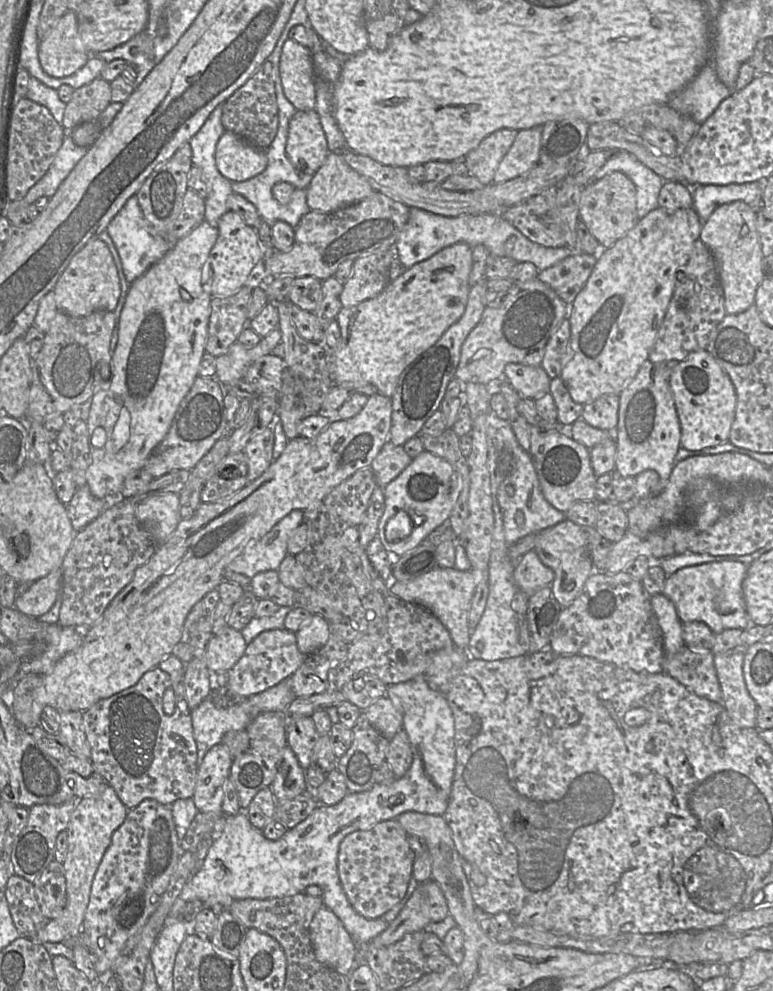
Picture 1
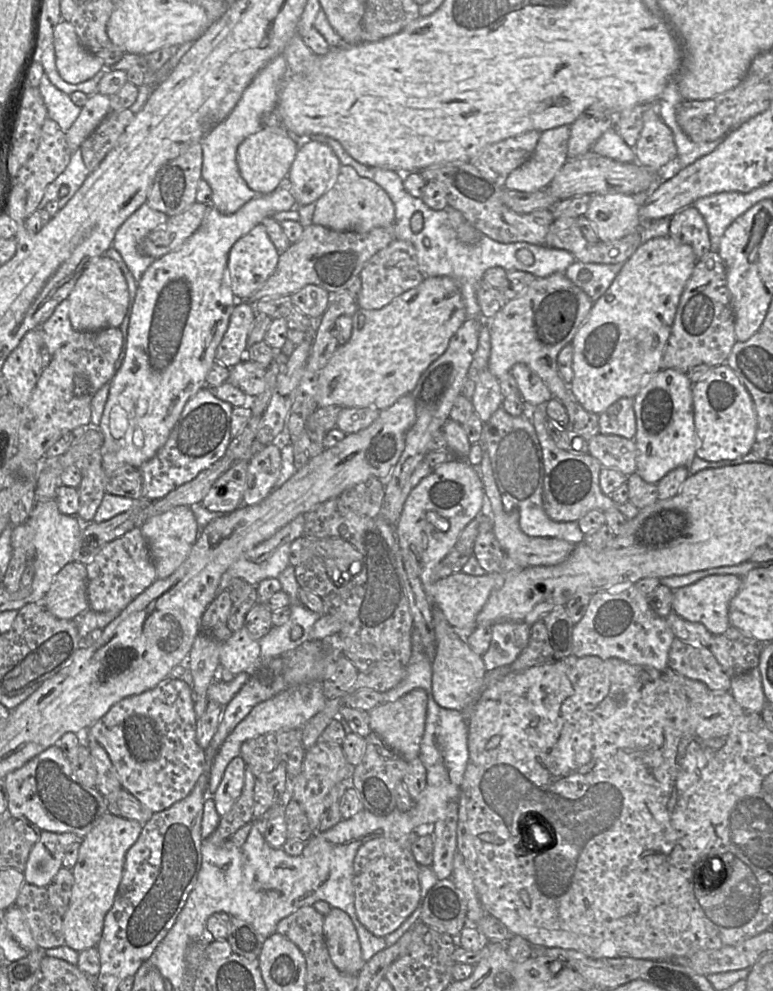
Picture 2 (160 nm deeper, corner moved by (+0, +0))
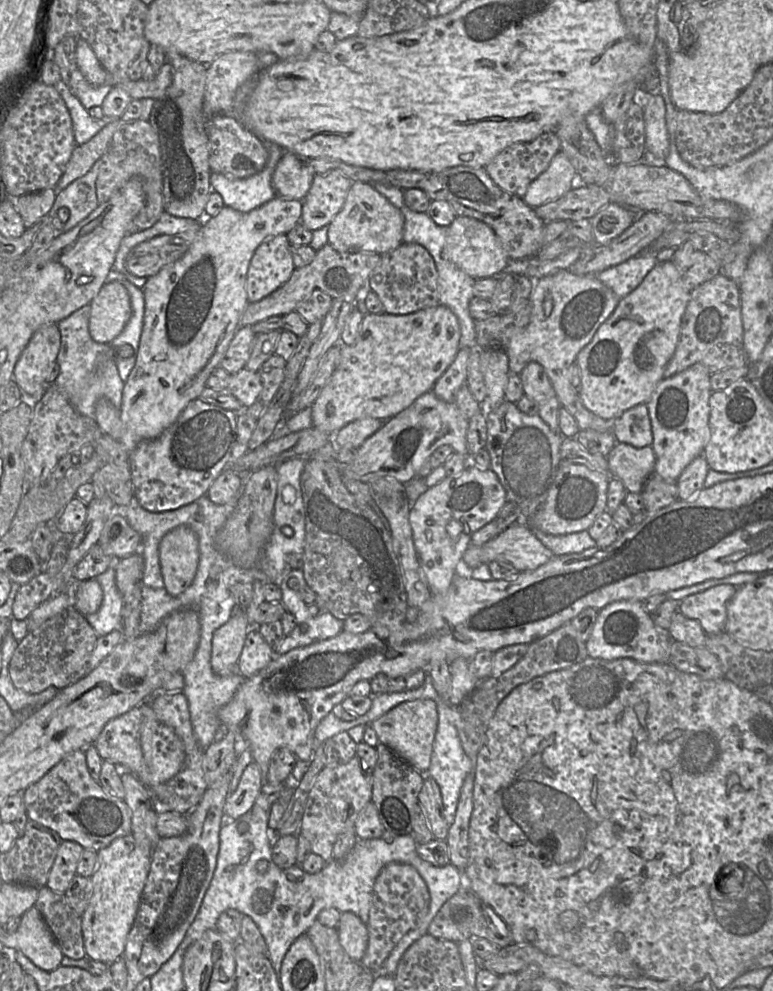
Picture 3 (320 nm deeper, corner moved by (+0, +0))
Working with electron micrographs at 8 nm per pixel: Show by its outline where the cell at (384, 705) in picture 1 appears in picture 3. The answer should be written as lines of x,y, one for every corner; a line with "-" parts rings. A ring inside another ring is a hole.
432,699
405,701
371,723
379,741
416,770
426,773
431,763
438,727
437,705

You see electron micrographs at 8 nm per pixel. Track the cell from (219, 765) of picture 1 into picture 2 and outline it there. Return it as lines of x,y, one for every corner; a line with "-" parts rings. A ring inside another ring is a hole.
241,757
232,759
227,765
216,791
212,795
220,817
225,816
242,793
246,764

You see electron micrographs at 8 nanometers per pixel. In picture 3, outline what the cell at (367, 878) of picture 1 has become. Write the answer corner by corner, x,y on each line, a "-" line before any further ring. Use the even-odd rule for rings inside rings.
398,862
387,864
380,871
373,887
366,924
368,946
361,961
362,966
376,975
403,936
416,928
426,916
429,903
427,886
414,867

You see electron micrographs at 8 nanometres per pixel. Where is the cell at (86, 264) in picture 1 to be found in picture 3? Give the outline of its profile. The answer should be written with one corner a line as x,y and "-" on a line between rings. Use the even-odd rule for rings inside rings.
110,278
89,306
89,333
98,343
111,343
131,317
129,293
116,279

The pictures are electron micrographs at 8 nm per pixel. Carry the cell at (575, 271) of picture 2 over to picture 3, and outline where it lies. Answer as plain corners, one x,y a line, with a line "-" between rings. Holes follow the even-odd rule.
647,250
598,273
595,277
622,299
634,291
655,265
659,263
654,253

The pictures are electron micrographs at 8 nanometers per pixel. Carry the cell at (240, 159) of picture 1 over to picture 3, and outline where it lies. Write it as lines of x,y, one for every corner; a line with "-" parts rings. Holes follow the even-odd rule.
284,151
272,174
272,186
277,196
302,201
316,174
306,161
290,151

